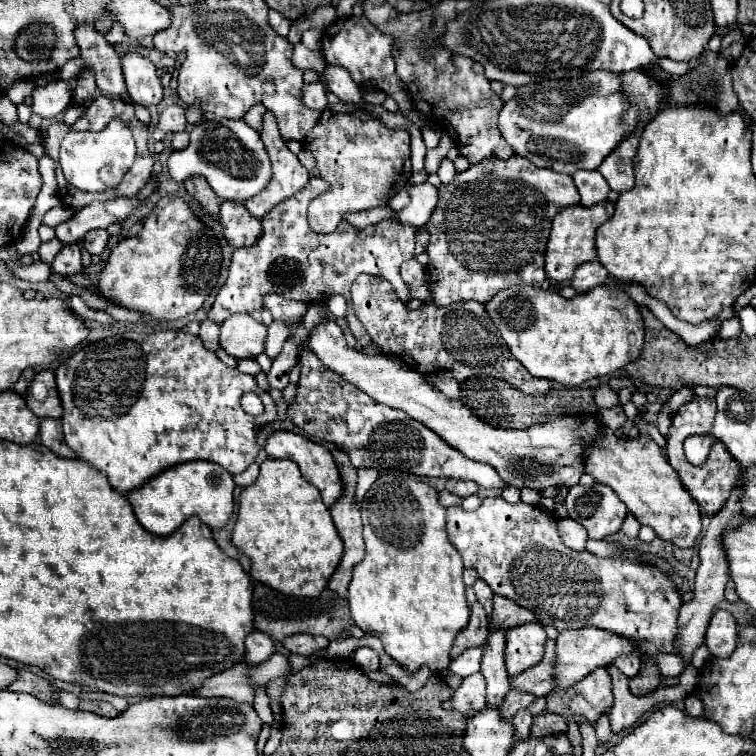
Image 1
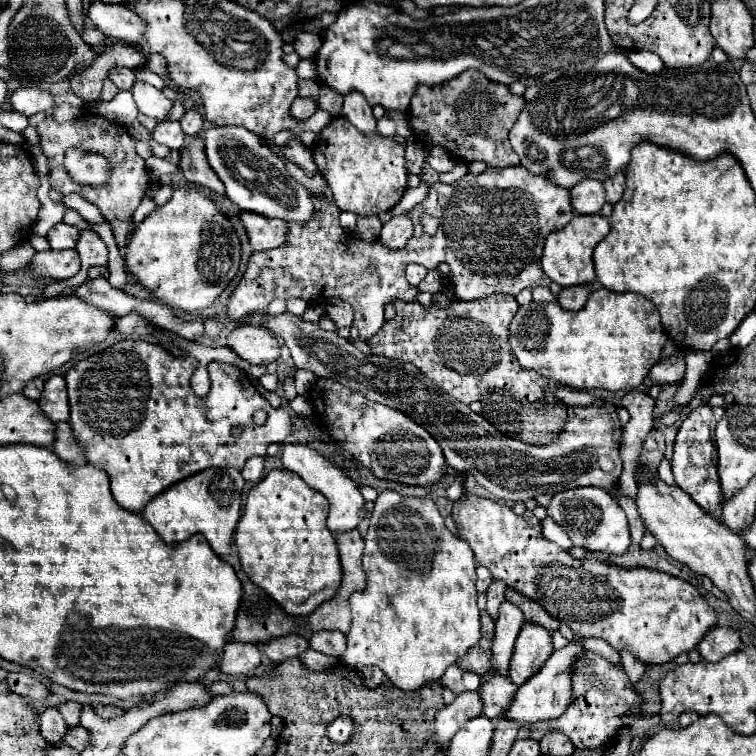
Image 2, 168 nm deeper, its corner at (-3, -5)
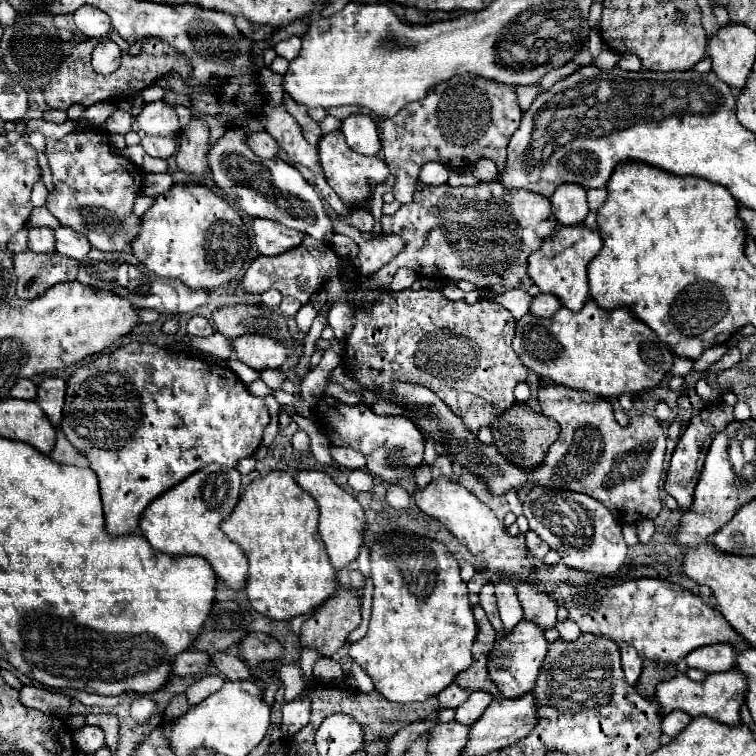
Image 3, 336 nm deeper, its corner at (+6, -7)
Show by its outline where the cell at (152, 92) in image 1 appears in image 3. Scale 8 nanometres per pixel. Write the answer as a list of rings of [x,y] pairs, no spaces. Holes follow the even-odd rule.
[[[164,101],[144,103],[136,115],[136,123],[148,135],[176,135],[180,129],[174,107]]]

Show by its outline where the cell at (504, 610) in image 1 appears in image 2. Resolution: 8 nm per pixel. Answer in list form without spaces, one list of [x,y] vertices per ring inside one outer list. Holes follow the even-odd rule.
[[[509,589],[505,593],[505,597],[507,597],[507,601],[511,601],[511,603],[515,603],[515,605],[521,607],[521,611],[525,615],[525,621],[537,623],[537,625],[545,627],[547,631],[557,631],[559,629],[559,621],[555,617],[551,617],[549,613],[545,613],[545,609],[541,609],[541,605],[537,605],[535,601],[527,601],[527,597],[521,597],[513,589]]]

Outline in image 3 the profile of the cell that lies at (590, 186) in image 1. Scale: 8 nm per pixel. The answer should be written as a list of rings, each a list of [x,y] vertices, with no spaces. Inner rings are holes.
[[[576,183],[558,187],[558,191],[550,197],[550,203],[552,203],[552,211],[556,215],[556,221],[562,225],[582,223],[590,211],[588,199],[586,199],[586,189]]]

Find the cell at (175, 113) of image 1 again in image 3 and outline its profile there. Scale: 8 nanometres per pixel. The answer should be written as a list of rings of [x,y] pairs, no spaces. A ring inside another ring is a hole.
[[[144,135],[140,143],[142,143],[144,151],[152,157],[168,159],[176,151],[176,137],[172,137],[172,135],[166,135],[166,137],[162,137],[162,135]]]

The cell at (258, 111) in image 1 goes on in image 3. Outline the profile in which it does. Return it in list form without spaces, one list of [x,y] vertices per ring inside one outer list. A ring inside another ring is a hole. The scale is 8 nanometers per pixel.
[[[329,215],[328,218],[332,222],[334,232],[347,235],[360,247],[354,263],[364,277],[372,275],[372,271],[378,271],[380,267],[384,267],[404,251],[404,241],[400,235],[380,233],[380,235],[372,235],[372,239],[365,240],[358,229],[347,225],[336,215]]]

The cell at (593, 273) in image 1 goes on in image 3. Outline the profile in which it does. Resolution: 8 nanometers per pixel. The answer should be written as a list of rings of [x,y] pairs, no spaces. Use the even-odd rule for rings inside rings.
[[[540,293],[538,297],[534,297],[532,305],[530,305],[530,311],[538,317],[552,317],[558,309],[562,307],[560,299],[556,295],[550,295],[550,293]]]

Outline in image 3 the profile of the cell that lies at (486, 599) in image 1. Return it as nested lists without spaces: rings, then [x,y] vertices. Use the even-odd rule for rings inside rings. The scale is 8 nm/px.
[[[486,583],[480,591],[480,607],[486,611],[486,617],[490,619],[492,627],[496,631],[502,631],[502,623],[500,623],[500,617],[498,617],[498,611],[496,611],[496,595],[494,595],[494,585],[496,583]]]

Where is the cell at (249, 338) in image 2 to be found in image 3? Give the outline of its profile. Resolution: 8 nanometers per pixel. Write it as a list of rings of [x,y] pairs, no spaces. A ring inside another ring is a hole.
[[[242,335],[232,341],[234,357],[248,367],[262,371],[262,369],[278,369],[288,357],[286,345],[276,343],[274,339],[262,335]]]

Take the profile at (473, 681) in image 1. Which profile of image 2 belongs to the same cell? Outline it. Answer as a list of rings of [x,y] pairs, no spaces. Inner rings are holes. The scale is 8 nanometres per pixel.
[[[461,693],[451,705],[445,705],[443,709],[437,711],[435,725],[433,725],[433,737],[441,749],[447,749],[451,737],[457,733],[461,725],[481,715],[483,703],[477,695],[479,693]]]

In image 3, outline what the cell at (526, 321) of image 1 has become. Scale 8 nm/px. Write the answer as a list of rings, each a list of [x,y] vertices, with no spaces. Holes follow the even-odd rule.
[[[588,299],[578,313],[562,307],[550,319],[526,313],[516,321],[512,349],[538,377],[602,397],[618,397],[622,393],[640,395],[668,377],[674,361],[674,355],[658,335],[644,321],[634,317],[630,307],[606,311],[592,299]]]

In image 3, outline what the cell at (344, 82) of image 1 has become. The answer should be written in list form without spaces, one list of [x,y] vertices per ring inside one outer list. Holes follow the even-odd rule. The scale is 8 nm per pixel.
[[[348,115],[342,119],[342,133],[356,153],[376,155],[382,147],[376,123],[368,115]]]

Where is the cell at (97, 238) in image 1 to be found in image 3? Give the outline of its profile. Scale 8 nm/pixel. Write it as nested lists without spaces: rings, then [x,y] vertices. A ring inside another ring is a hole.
[[[72,227],[56,229],[56,251],[60,251],[62,255],[82,261],[90,249],[92,247],[90,247],[88,239],[84,239],[84,235],[72,231]]]

